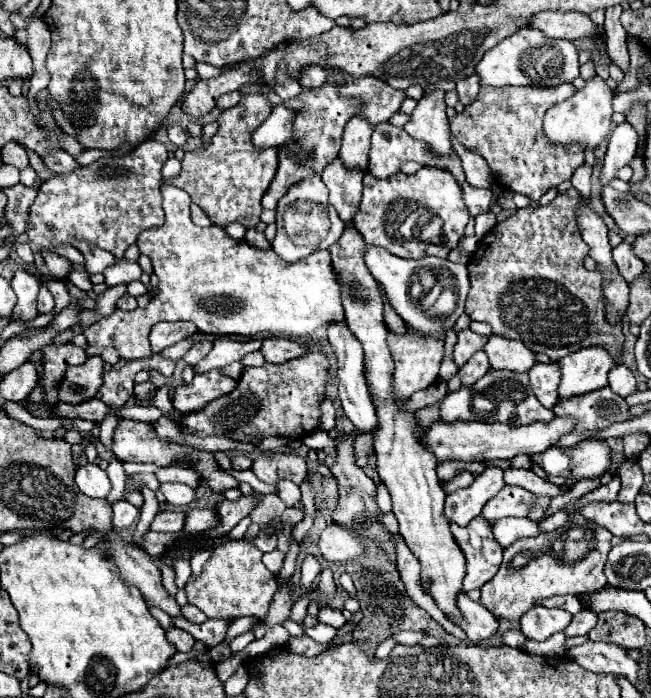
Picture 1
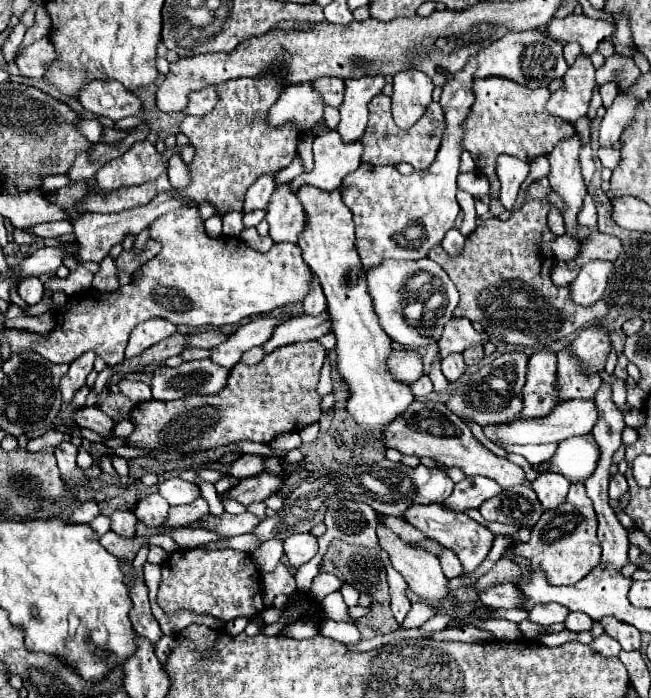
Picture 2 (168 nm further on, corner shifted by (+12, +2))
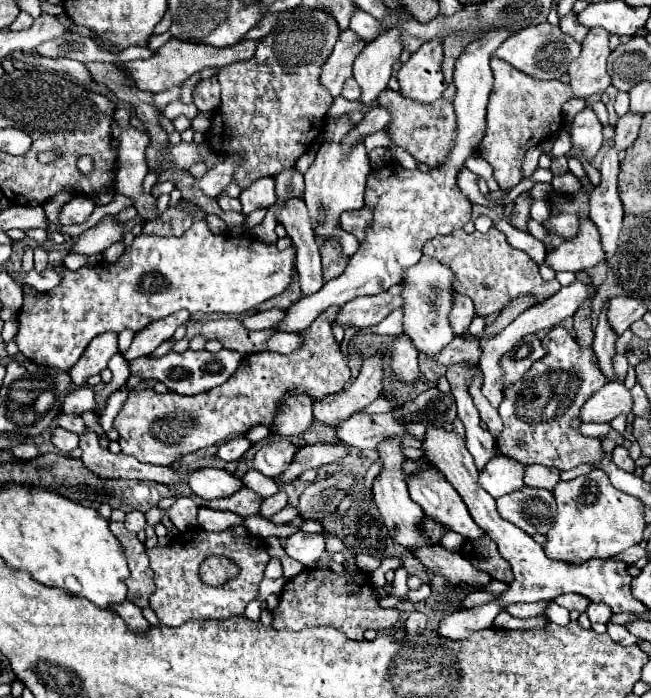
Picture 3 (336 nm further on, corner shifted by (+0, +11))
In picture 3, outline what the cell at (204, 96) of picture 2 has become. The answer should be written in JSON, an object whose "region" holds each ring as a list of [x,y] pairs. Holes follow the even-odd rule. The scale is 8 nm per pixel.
{"region":[[[216,77],[202,79],[194,89],[194,105],[202,113],[214,113],[220,105],[220,85]]]}

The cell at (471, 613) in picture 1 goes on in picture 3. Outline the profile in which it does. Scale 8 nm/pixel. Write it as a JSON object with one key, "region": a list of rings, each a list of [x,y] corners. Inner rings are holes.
{"region":[[[386,441],[384,445],[380,445],[378,449],[382,461],[384,461],[384,469],[378,473],[378,477],[374,479],[374,503],[384,519],[384,525],[390,531],[390,537],[394,539],[394,543],[402,545],[408,551],[416,551],[418,547],[432,547],[434,543],[430,541],[430,537],[424,533],[422,529],[422,521],[424,521],[424,509],[420,509],[420,505],[416,505],[406,489],[406,481],[404,477],[400,477],[400,469],[396,469],[396,465],[400,465],[400,461],[404,461],[404,455],[400,453],[400,443],[398,441]]]}

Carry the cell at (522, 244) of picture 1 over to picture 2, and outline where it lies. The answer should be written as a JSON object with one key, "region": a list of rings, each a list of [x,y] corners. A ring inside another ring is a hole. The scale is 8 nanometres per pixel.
{"region":[[[528,200],[506,222],[500,218],[488,218],[484,226],[476,228],[466,238],[462,254],[450,256],[442,246],[434,246],[428,252],[428,258],[442,266],[460,292],[454,316],[480,322],[488,334],[504,342],[536,348],[546,348],[550,340],[560,340],[582,330],[586,324],[604,320],[608,312],[606,302],[600,300],[592,306],[580,306],[568,298],[568,286],[556,288],[552,284],[550,272],[554,254],[550,242],[556,236],[548,230],[546,214],[546,200]]]}

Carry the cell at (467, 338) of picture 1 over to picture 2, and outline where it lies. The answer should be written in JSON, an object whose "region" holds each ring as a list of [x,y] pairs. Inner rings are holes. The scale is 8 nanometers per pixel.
{"region":[[[450,354],[448,358],[442,360],[442,374],[450,384],[456,384],[462,380],[462,376],[466,374],[466,362],[462,358],[462,354]]]}

